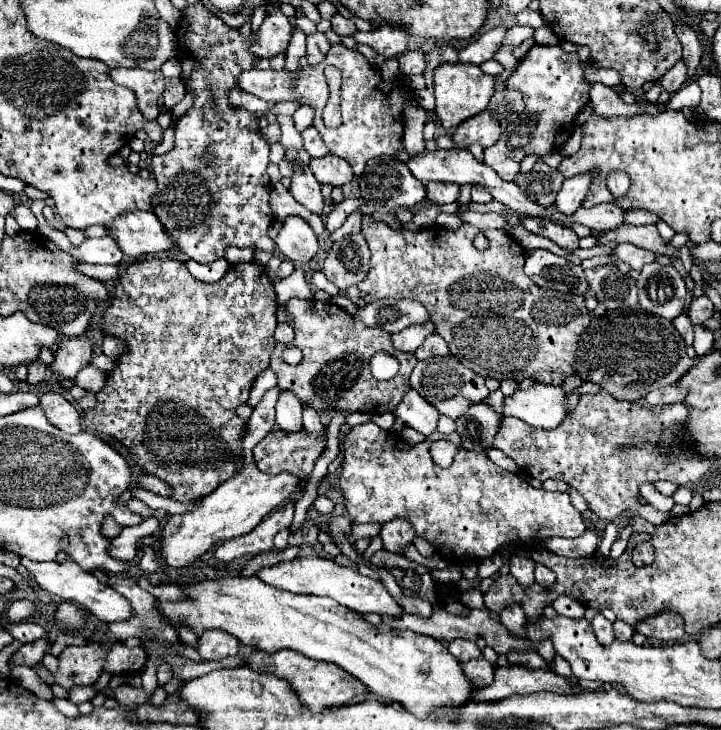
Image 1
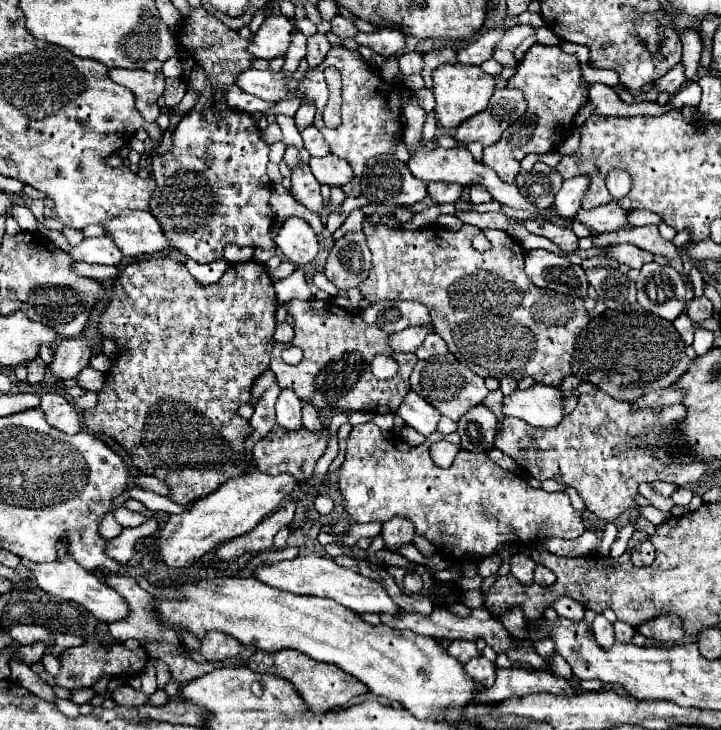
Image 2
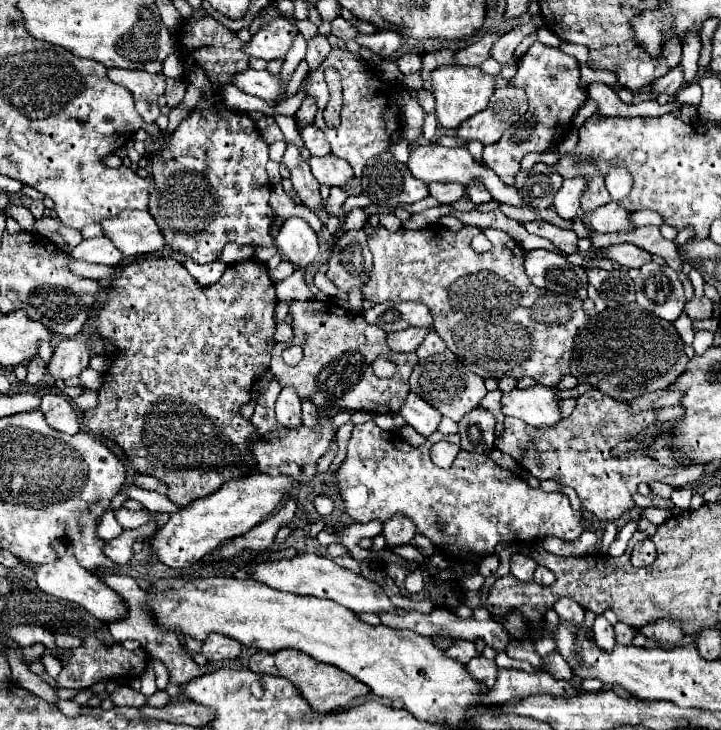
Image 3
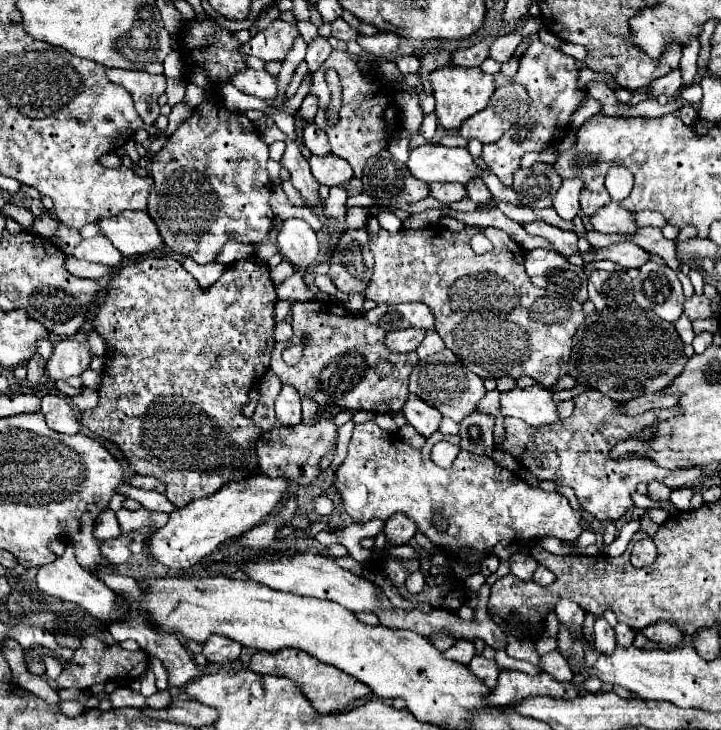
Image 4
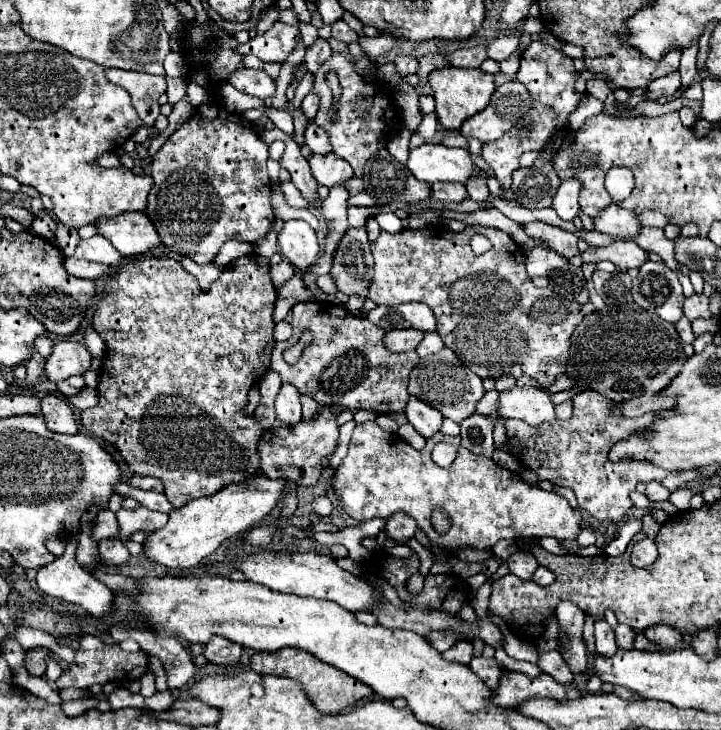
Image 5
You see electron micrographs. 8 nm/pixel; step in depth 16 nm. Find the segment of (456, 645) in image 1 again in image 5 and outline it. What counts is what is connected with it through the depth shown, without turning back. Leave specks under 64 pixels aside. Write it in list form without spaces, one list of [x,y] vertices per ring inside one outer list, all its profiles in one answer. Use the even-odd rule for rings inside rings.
[[[468,640],[456,642],[450,650],[442,652],[442,658],[458,662],[458,664],[468,664],[468,660],[472,660],[472,642],[468,642]]]

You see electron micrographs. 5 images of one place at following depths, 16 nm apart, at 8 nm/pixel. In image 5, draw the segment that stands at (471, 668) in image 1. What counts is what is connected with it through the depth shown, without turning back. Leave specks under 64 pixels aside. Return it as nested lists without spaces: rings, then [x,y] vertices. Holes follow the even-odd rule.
[[[484,656],[474,658],[474,660],[470,662],[470,668],[472,668],[474,674],[478,674],[478,676],[484,680],[484,684],[486,684],[490,690],[496,690],[496,688],[498,688],[500,678],[502,678],[502,674],[506,672],[506,668],[502,668],[496,658],[484,658]]]

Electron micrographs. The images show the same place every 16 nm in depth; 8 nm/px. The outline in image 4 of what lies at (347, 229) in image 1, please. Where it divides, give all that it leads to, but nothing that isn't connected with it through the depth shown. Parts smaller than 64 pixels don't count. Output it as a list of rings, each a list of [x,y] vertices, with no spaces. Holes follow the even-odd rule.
[[[353,207],[348,210],[348,228],[362,228],[366,224],[366,220],[377,214],[378,212],[372,212],[370,208],[365,207]]]

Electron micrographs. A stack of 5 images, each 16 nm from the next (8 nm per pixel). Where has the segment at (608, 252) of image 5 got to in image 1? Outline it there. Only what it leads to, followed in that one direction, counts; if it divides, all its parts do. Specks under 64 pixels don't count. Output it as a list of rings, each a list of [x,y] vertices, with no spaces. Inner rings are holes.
[[[618,244],[612,250],[612,256],[616,256],[620,262],[628,264],[634,270],[640,270],[644,264],[650,264],[656,258],[650,250],[642,250],[638,246],[634,246],[634,244]]]

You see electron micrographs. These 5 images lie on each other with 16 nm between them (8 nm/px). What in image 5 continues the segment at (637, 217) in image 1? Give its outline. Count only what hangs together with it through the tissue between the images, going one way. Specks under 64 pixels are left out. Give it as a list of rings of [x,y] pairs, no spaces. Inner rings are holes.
[[[646,210],[640,214],[640,222],[644,226],[658,226],[658,228],[664,228],[666,224],[670,224],[670,218],[666,218],[664,214],[660,212],[652,212],[652,210]]]

